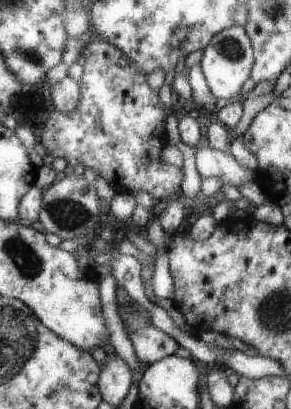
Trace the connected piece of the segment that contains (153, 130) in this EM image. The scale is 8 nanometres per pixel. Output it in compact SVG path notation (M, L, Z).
M108 40L86 45L80 62L83 67L79 79L83 91L82 103L72 113L64 113L60 109L54 110L42 136L46 150L55 157L69 161L73 167L84 165L88 169L95 170L99 177L105 178L115 187L117 193L147 191L156 202L162 199L170 201L176 197L185 198L183 192L185 169L164 161L164 149L170 142L167 128L168 115L173 113L173 109L166 107L160 93L150 85L148 73L138 63L134 63L134 59L125 51Z

